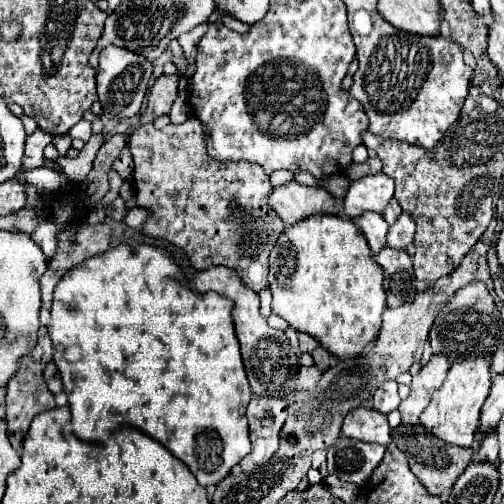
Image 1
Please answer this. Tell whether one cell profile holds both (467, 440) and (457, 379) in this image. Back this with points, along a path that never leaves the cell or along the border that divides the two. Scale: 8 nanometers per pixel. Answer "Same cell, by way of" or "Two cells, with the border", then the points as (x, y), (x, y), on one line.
Same cell, by way of (452, 431), (454, 397)

